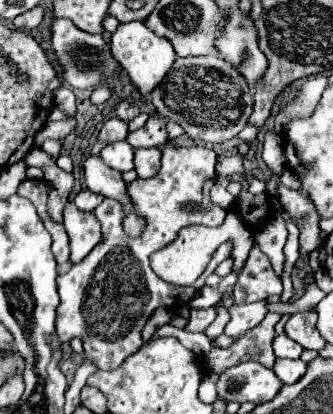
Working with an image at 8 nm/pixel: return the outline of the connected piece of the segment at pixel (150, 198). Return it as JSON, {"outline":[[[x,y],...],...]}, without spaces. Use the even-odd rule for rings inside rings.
{"outline":[[[165,147],[163,149],[163,159],[161,159],[161,169],[153,179],[137,179],[133,183],[127,185],[129,193],[135,195],[135,205],[137,211],[141,211],[143,217],[147,217],[147,229],[143,233],[143,237],[129,237],[125,235],[121,221],[125,217],[123,207],[115,201],[115,199],[103,199],[103,203],[93,211],[101,223],[101,233],[103,233],[103,241],[77,265],[71,265],[69,269],[65,269],[59,277],[57,277],[57,285],[59,285],[59,307],[57,307],[57,321],[55,321],[55,333],[61,343],[69,342],[70,339],[78,337],[83,341],[83,349],[85,349],[85,363],[93,363],[97,369],[117,369],[117,365],[121,365],[123,359],[127,359],[131,353],[135,353],[137,349],[141,349],[143,339],[141,339],[141,329],[145,327],[145,321],[153,315],[155,309],[159,307],[183,307],[191,301],[191,297],[205,285],[205,279],[217,269],[217,265],[229,257],[229,249],[233,249],[233,245],[223,243],[217,251],[217,255],[211,259],[209,267],[205,269],[205,273],[195,281],[195,285],[191,287],[179,287],[179,285],[171,285],[163,279],[159,279],[151,267],[149,267],[149,255],[163,249],[163,245],[169,245],[181,227],[185,225],[207,225],[207,227],[219,227],[225,219],[225,211],[217,205],[211,203],[209,199],[209,191],[215,183],[215,165],[217,165],[217,153],[209,151],[205,147]],[[199,207],[205,207],[205,212],[197,211]]]}

